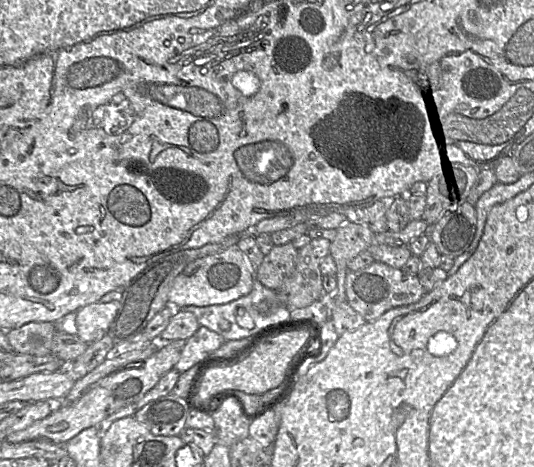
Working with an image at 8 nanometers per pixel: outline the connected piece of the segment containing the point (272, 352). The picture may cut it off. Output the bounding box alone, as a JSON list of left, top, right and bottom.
[196,330,308,404]

